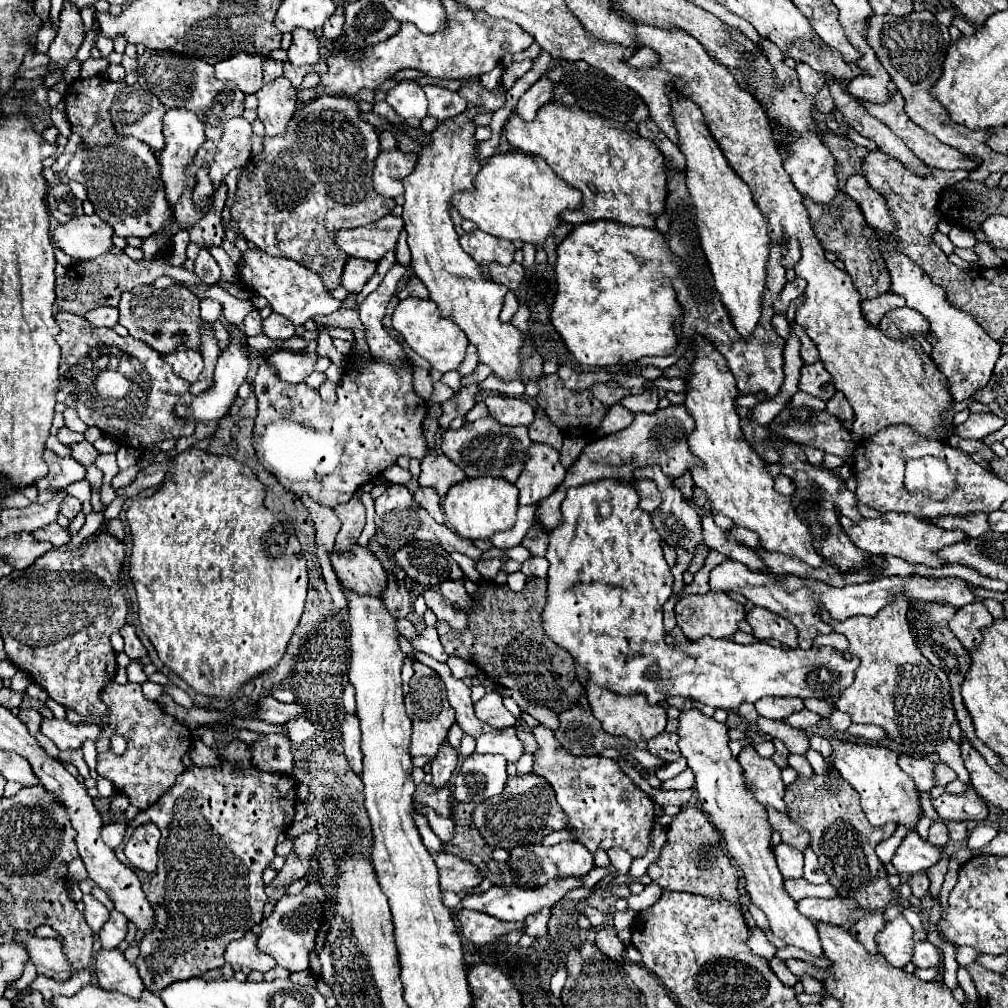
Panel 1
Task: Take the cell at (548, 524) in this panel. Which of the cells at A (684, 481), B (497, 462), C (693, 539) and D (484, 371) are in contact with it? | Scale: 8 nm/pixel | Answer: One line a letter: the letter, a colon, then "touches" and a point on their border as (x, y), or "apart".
A: touches (681, 474)
B: apart
C: touches (651, 465)
D: apart

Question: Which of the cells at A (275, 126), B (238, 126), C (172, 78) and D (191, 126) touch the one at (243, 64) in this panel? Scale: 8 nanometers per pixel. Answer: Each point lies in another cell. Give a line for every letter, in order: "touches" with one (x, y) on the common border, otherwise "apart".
A: touches (258, 88)
B: apart
C: touches (228, 80)
D: apart

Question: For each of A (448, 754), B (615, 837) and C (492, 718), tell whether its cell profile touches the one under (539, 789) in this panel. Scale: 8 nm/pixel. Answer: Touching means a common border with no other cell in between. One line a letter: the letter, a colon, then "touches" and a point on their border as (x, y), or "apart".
A: apart
B: touches (554, 795)
C: apart

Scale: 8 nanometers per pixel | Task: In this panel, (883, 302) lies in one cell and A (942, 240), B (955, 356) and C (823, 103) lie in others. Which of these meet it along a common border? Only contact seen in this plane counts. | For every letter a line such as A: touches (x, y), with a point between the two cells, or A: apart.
A: apart
B: touches (900, 295)
C: apart

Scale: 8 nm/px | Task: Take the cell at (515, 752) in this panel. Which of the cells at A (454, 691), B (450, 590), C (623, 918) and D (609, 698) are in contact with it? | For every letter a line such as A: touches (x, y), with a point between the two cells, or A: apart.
A: touches (488, 732)
B: apart
C: apart
D: apart

